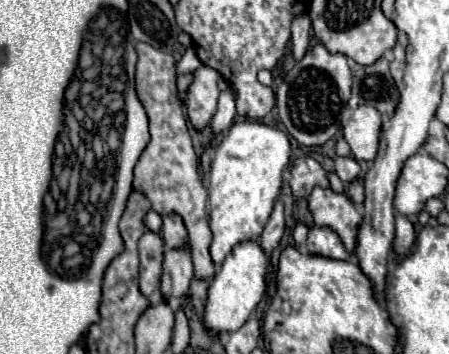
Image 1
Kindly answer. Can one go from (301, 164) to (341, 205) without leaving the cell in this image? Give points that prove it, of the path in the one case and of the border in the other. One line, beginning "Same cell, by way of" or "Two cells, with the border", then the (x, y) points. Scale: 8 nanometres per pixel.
Two cells, with the border (307, 200), (308, 195), (310, 195), (311, 190), (314, 187), (329, 186)

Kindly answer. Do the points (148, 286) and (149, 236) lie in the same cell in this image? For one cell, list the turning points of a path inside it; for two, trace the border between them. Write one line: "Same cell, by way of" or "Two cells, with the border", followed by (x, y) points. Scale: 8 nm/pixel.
Same cell, by way of (158, 262)

